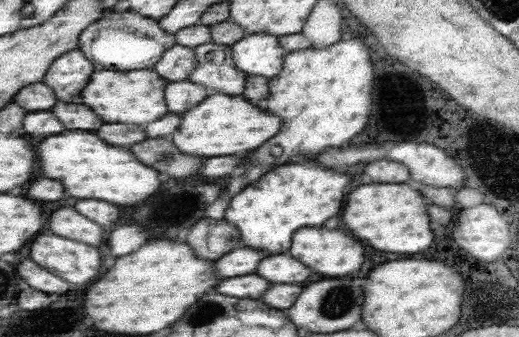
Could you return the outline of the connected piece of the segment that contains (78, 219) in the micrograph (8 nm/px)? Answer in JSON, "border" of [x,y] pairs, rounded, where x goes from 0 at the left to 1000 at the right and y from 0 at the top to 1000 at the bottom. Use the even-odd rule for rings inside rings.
{"border":[[[145,617],[106,623],[98,635],[94,682],[121,694],[121,706],[152,706],[152,718],[175,718],[175,730],[191,730],[198,712],[198,677],[152,635]]]}

